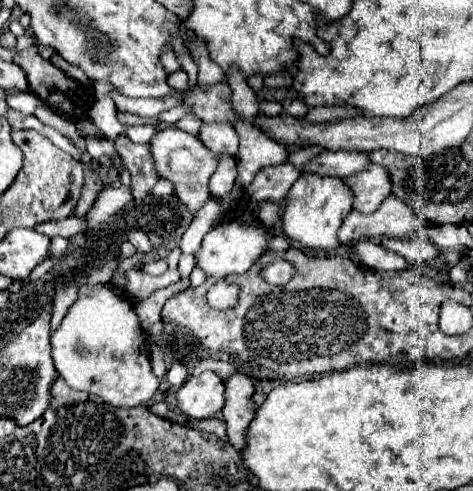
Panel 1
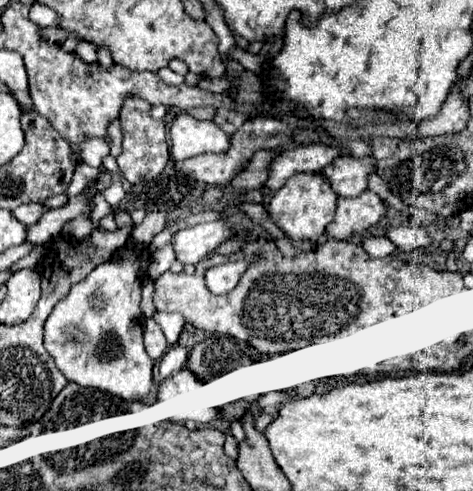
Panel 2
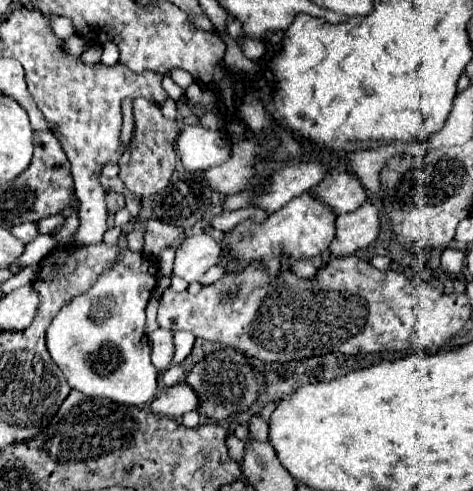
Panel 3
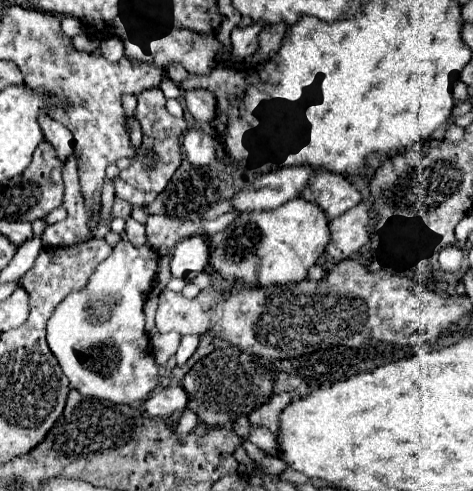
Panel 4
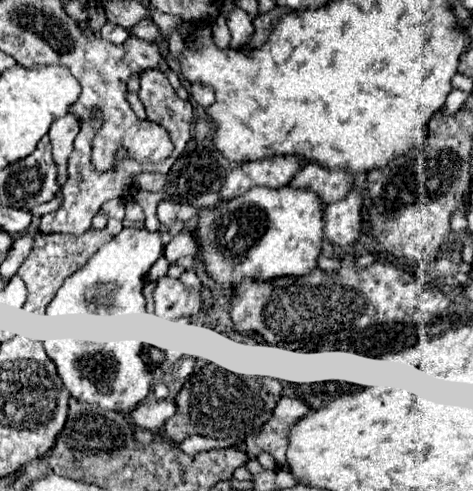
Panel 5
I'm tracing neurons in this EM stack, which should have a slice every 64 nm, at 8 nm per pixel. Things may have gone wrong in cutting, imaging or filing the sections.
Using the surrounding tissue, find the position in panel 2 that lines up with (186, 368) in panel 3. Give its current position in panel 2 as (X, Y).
(182, 355)

